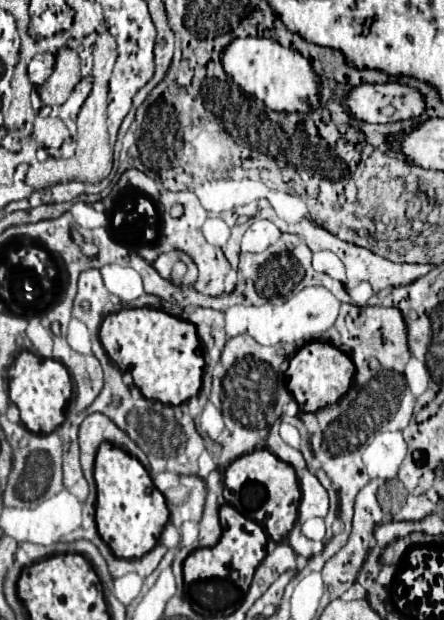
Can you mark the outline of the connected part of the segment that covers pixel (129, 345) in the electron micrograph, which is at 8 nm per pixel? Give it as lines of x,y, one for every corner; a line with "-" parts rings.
122,309
104,319
100,341
118,369
132,373
134,385
146,399
156,399
164,405
182,405
198,395
204,357
192,323
172,317
162,309

